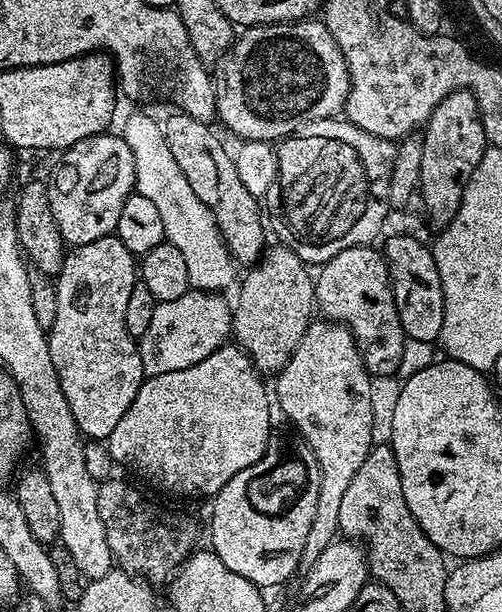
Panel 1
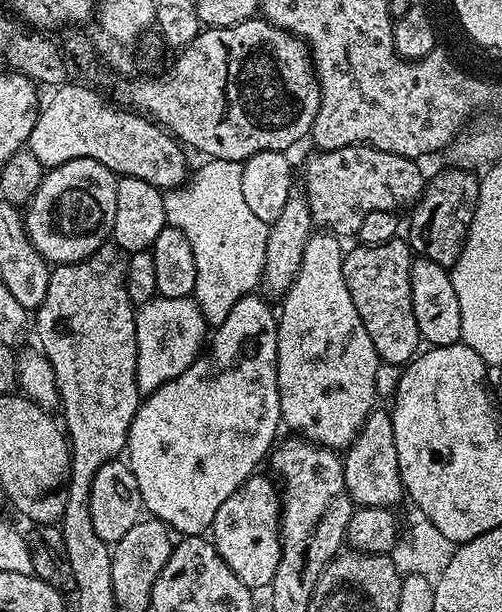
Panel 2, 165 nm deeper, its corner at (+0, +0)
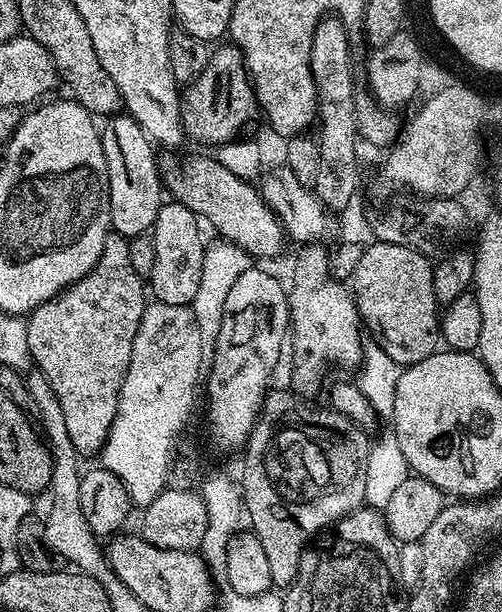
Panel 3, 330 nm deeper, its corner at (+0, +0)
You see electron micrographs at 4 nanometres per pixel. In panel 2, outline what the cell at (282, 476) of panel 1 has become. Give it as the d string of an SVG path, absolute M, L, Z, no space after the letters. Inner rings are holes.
M253 474L240 489L230 494L230 498L226 498L226 502L222 502L222 506L218 506L218 514L210 529L210 539L215 544L218 554L226 562L226 566L230 566L230 570L238 574L240 581L253 590L267 589L271 585L274 570L278 570L278 558L280 557L281 493L271 479L268 481L266 477L260 475Z

